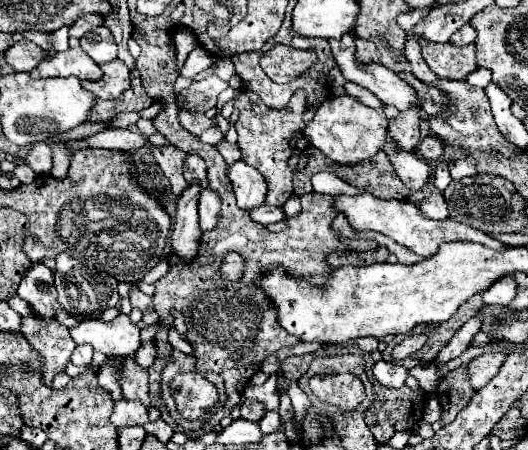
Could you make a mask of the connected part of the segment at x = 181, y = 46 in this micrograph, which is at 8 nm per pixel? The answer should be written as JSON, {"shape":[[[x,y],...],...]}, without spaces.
{"shape":[[[178,27],[178,29],[174,31],[174,47],[176,47],[178,67],[182,67],[186,55],[188,55],[194,47],[198,47],[198,39],[196,39],[196,35],[194,35],[188,27]]]}

